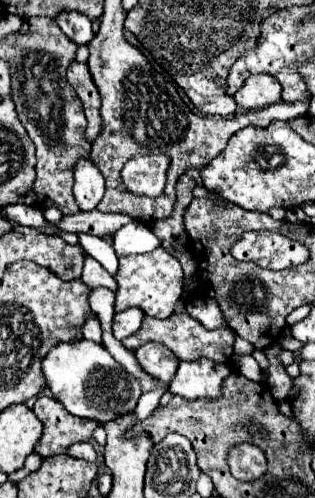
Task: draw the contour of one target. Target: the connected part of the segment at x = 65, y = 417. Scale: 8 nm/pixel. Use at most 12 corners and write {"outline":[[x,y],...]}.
{"outline":[[49,396],[33,412],[45,424],[43,458],[89,440],[97,420],[77,418]]}

